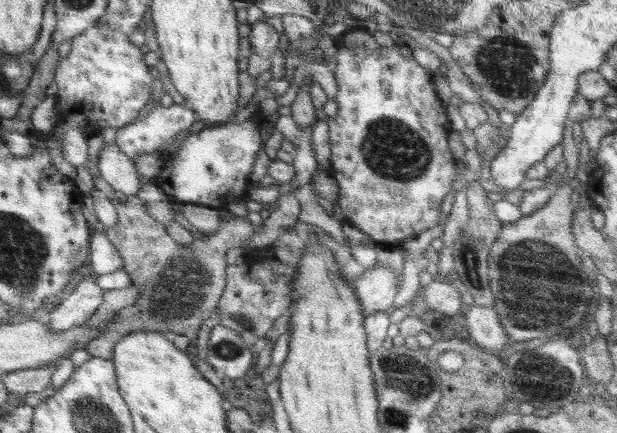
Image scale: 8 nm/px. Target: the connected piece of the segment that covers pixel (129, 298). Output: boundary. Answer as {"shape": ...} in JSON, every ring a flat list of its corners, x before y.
{"shape":[[134,285,122,289,106,289,103,291,104,300,102,300,102,304,86,321,86,325,88,327,105,326,105,323,112,320,119,310,134,304,136,298,140,298,138,292,140,292,140,288]]}

